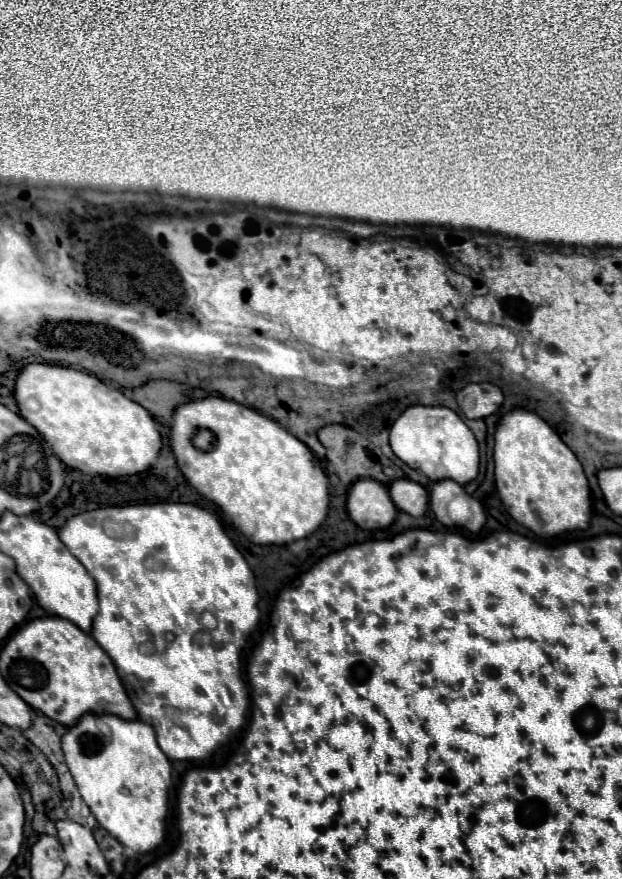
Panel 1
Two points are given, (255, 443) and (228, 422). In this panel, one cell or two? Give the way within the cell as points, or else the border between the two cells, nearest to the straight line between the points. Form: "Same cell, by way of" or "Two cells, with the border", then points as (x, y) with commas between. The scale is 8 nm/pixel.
Same cell, by way of (244, 432)

